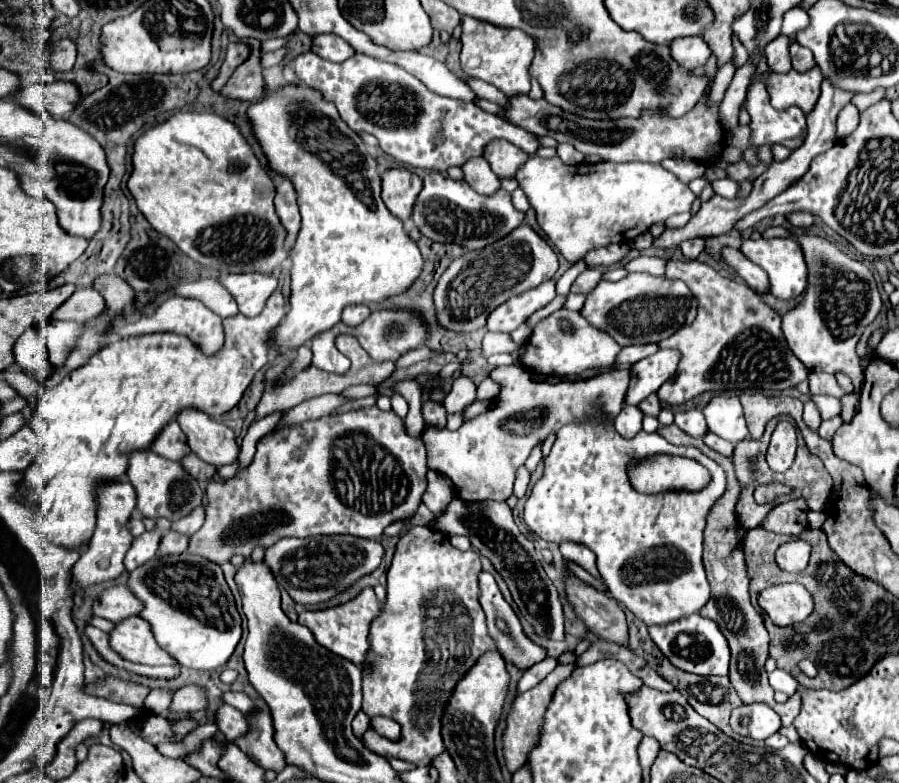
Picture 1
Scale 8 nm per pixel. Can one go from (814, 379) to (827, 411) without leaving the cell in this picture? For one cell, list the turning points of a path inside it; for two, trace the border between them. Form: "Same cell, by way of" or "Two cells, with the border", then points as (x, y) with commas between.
Two cells, with the border (811, 396), (829, 395), (840, 399)

